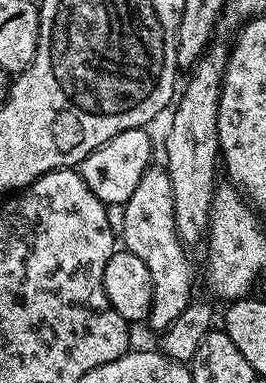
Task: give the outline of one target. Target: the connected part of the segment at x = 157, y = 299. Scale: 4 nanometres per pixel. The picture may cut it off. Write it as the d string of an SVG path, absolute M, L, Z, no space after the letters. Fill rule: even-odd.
M151 168L140 176L140 184L136 184L136 192L128 196L123 208L124 226L120 242L125 249L130 250L144 264L148 264L148 272L152 272L152 308L148 326L155 332L167 330L184 312L184 308L192 300L190 294L194 290L194 270L190 267L187 247L178 238L174 223L174 205L170 199L170 177L165 169Z

